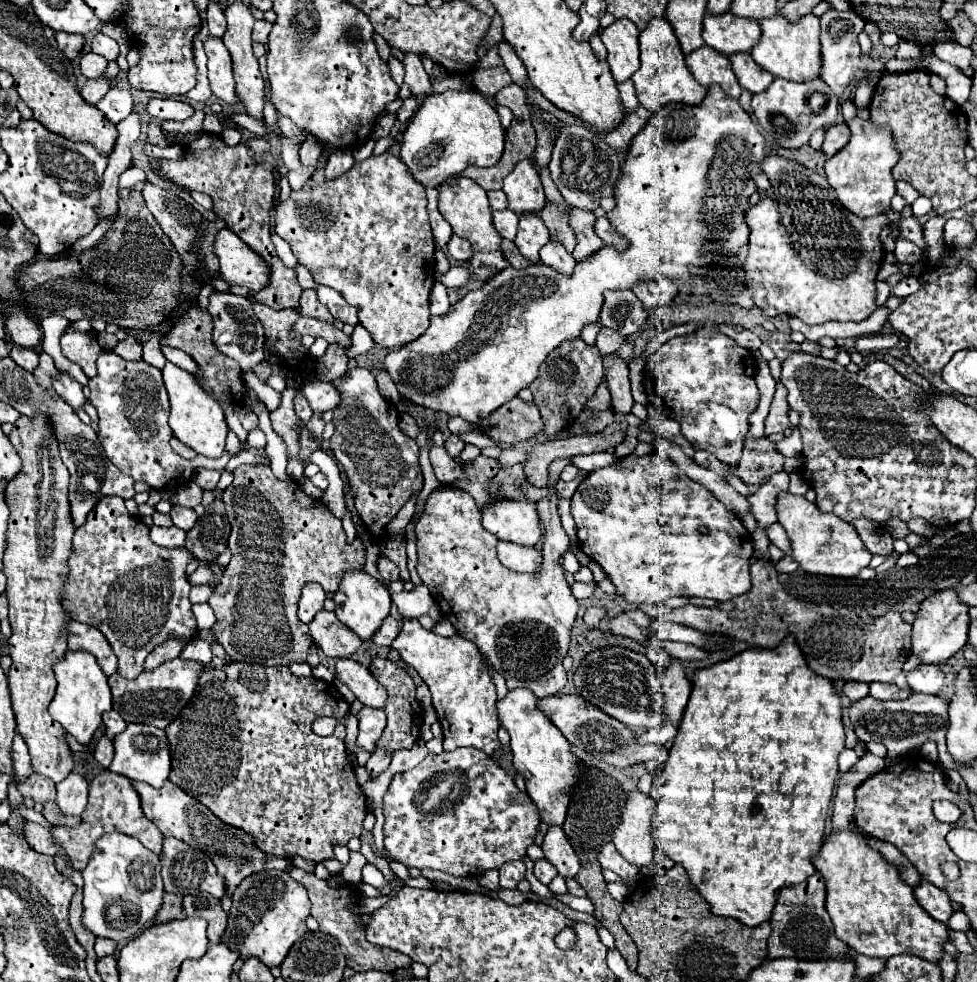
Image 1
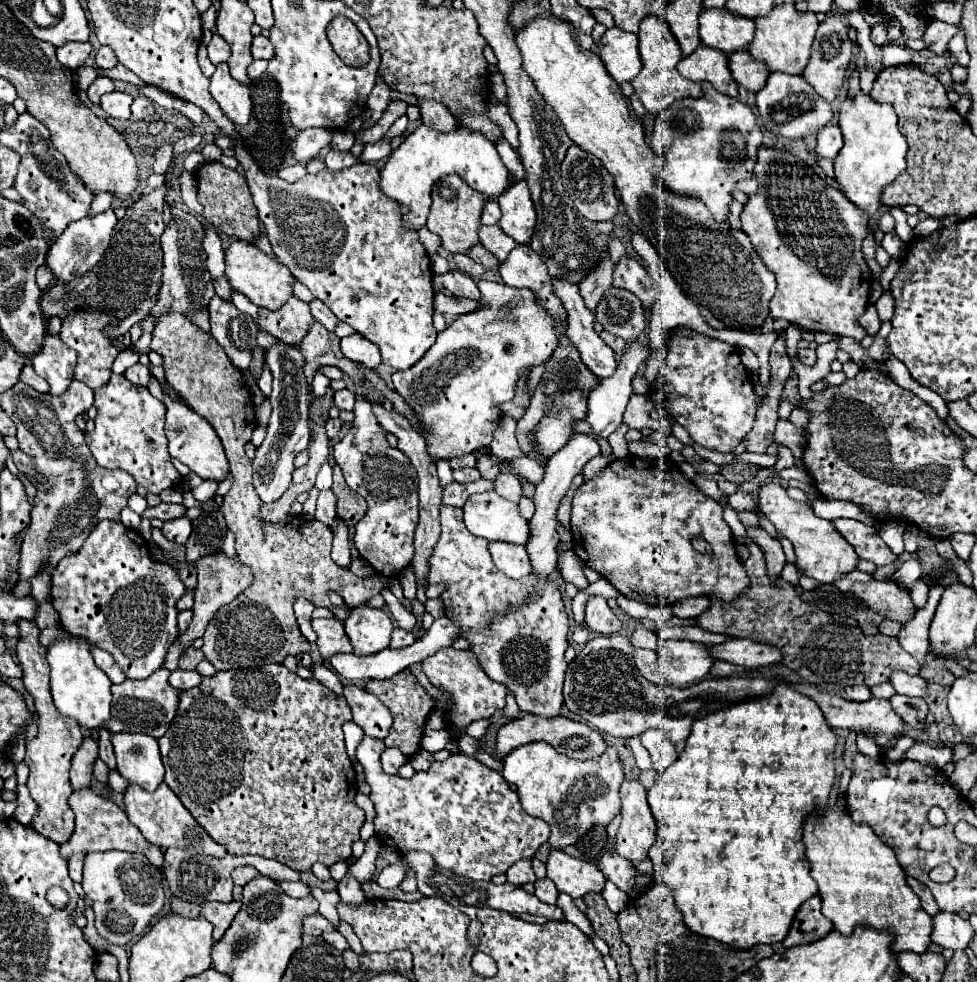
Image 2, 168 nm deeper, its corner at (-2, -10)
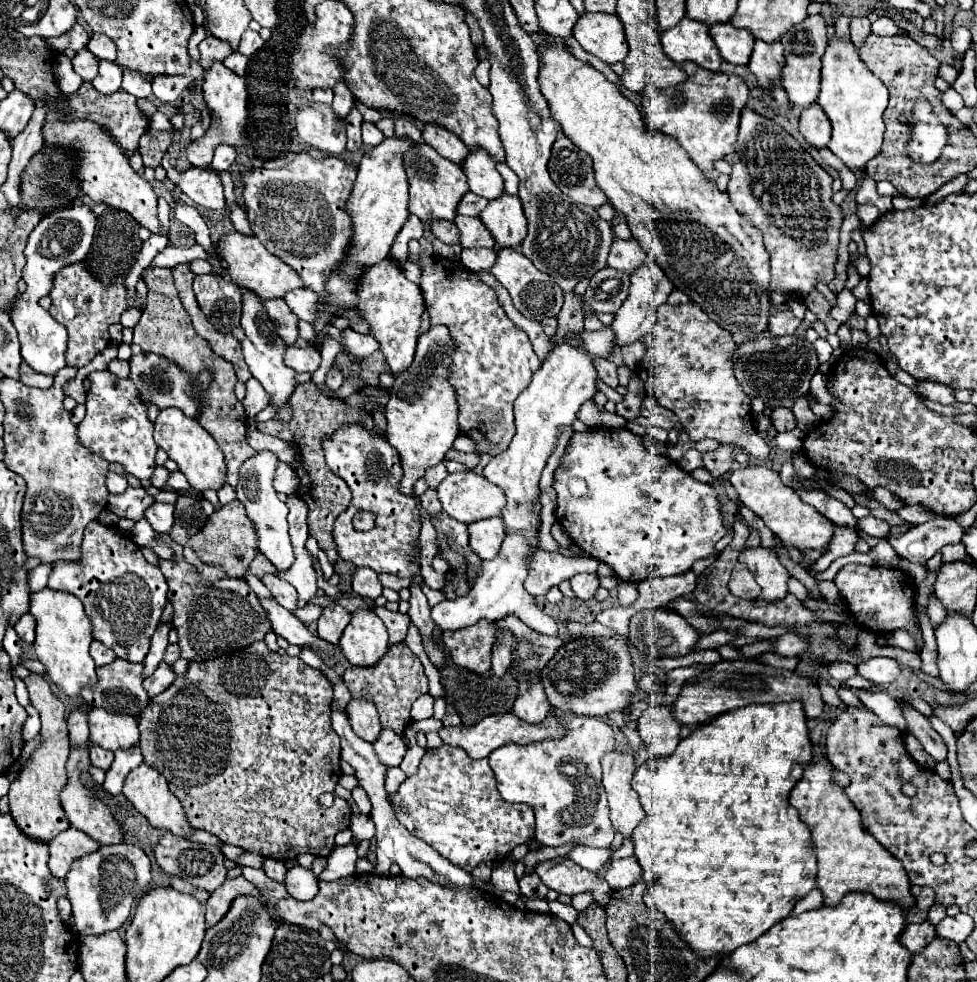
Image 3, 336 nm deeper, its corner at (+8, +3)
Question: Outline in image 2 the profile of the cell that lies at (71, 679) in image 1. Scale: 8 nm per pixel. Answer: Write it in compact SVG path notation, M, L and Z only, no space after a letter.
M62 640L48 646L48 664L50 664L50 688L54 696L56 710L60 716L74 720L80 728L94 730L104 726L110 720L110 686L108 676L94 664L94 658L82 640Z

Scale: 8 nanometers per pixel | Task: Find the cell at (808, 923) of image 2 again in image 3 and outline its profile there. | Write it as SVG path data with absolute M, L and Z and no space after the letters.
M812 889L804 899L800 899L794 907L794 913L804 913L804 911L810 911L810 909L818 909L822 907L824 903L824 897L822 897L822 891L820 889Z

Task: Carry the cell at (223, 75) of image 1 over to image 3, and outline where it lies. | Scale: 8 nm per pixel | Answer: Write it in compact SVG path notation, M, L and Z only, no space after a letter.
M222 63L212 65L208 69L206 79L204 79L204 101L210 109L210 129L204 133L202 139L192 141L192 145L186 149L186 157L192 165L204 167L212 161L214 149L218 145L230 145L230 147L240 147L244 145L244 133L248 127L248 91L246 91L246 81L244 77L236 77L232 71L224 69Z

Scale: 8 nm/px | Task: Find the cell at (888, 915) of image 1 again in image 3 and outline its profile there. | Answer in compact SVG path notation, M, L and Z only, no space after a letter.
M826 757L804 765L804 775L790 791L790 805L798 809L800 821L812 831L818 855L816 887L824 893L824 903L836 905L850 891L868 891L882 901L894 901L902 909L912 907L910 881L896 857L888 853L862 825L860 811L832 777L832 765Z

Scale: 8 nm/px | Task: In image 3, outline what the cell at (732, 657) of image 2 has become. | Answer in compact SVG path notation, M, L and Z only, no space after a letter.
M786 633L782 637L778 637L778 643L776 643L776 653L778 655L802 655L806 651L806 641L802 637L798 637L796 633Z

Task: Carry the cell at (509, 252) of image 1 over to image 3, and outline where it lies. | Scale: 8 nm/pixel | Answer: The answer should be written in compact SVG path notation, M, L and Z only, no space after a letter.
M436 219L430 223L430 229L434 233L434 237L438 237L440 241L452 245L456 243L456 225L452 225L452 221L444 221L444 219Z

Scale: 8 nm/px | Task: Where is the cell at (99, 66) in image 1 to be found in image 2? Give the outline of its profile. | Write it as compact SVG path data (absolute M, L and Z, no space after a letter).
M84 66L84 68L78 68L76 74L74 74L74 80L76 80L76 88L78 90L86 90L94 78L98 78L98 72L96 68L90 68L90 66Z

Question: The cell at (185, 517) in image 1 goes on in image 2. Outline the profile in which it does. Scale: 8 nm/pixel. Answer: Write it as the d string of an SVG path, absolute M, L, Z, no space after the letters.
M186 516L176 518L176 520L166 520L164 526L162 526L162 532L168 540L184 544L186 538L190 536L190 532L192 532L192 522Z

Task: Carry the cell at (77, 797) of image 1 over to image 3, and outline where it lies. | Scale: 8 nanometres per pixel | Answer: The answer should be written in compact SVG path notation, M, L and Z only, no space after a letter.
M74 709L68 717L68 731L70 731L70 745L80 745L82 741L88 741L86 713L82 713L80 709Z

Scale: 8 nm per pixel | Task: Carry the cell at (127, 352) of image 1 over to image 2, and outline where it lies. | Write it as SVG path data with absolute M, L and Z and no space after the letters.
M138 362L138 364L130 366L130 368L124 372L124 376L126 376L132 384L136 384L136 386L148 386L150 372L148 372L148 366L142 366L142 364Z

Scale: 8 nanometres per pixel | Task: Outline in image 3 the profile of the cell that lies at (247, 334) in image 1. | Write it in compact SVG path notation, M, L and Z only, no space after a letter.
M216 273L194 277L194 295L206 319L220 331L230 333L240 325L242 289Z

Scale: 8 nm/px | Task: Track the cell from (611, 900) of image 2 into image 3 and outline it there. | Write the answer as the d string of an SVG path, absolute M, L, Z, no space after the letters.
M576 845L564 857L574 861L578 865L582 865L583 868L598 873L604 867L604 863L612 857L612 853L614 853L612 849L594 849L594 847Z

